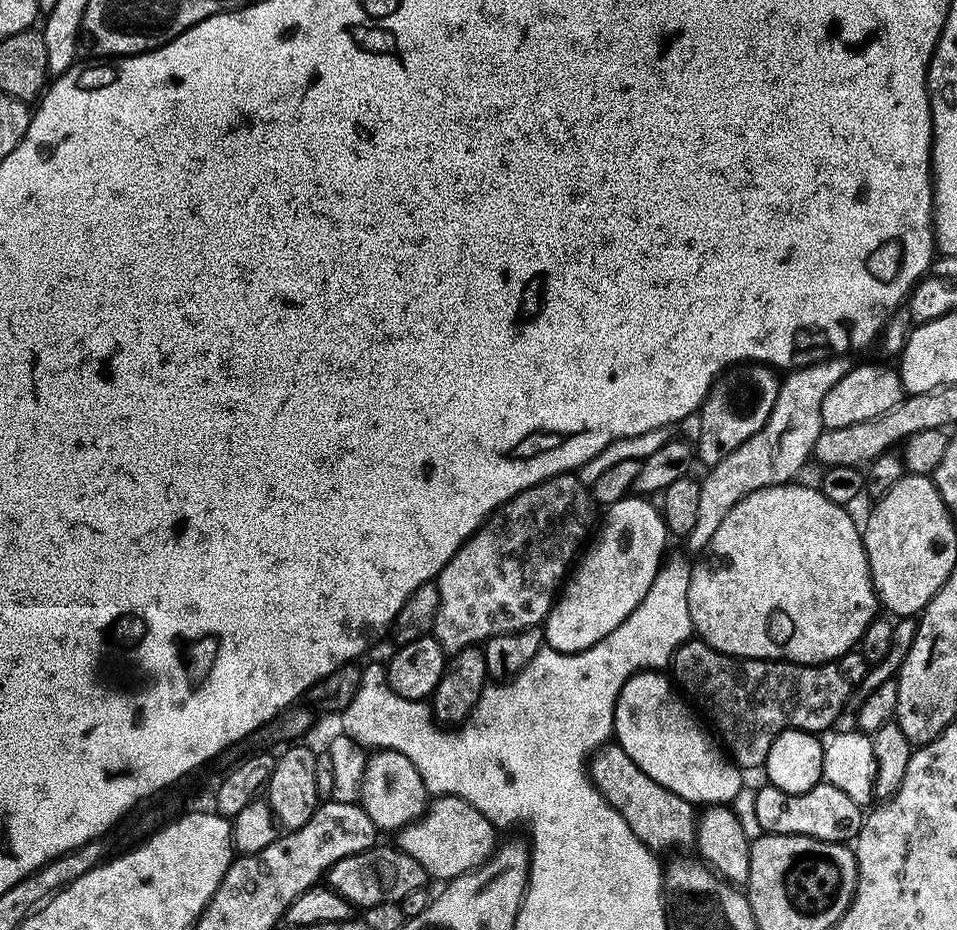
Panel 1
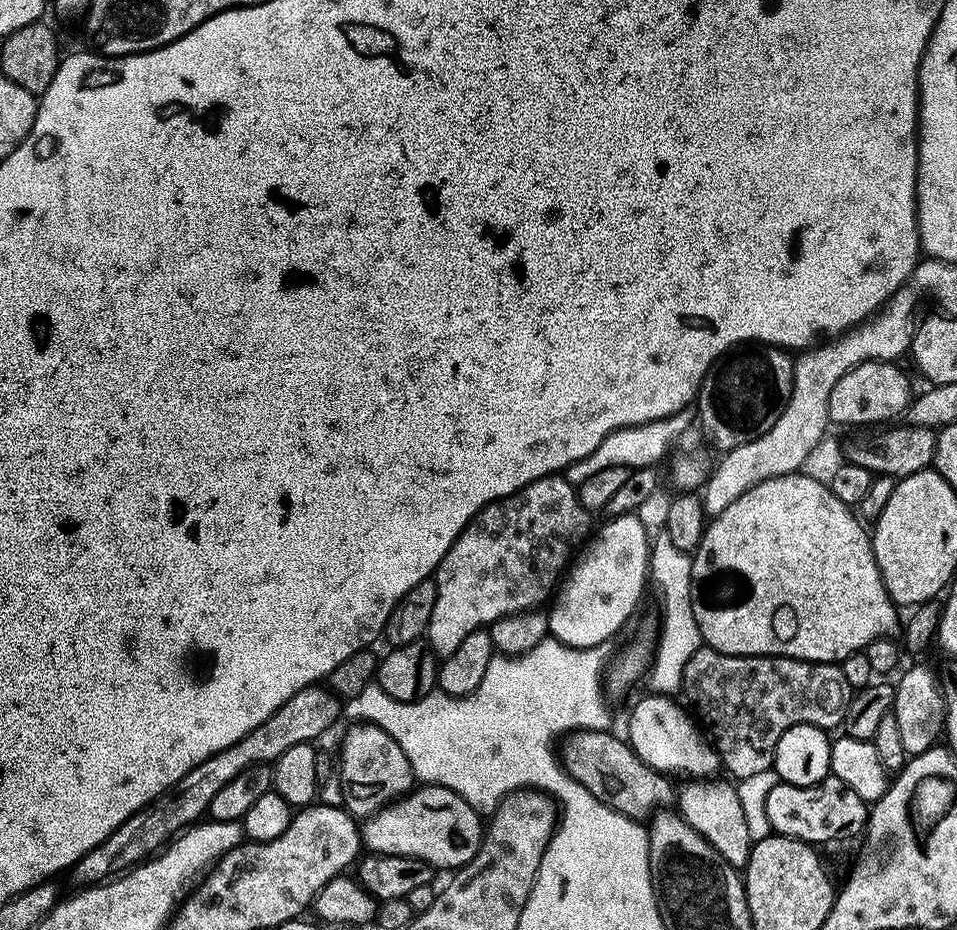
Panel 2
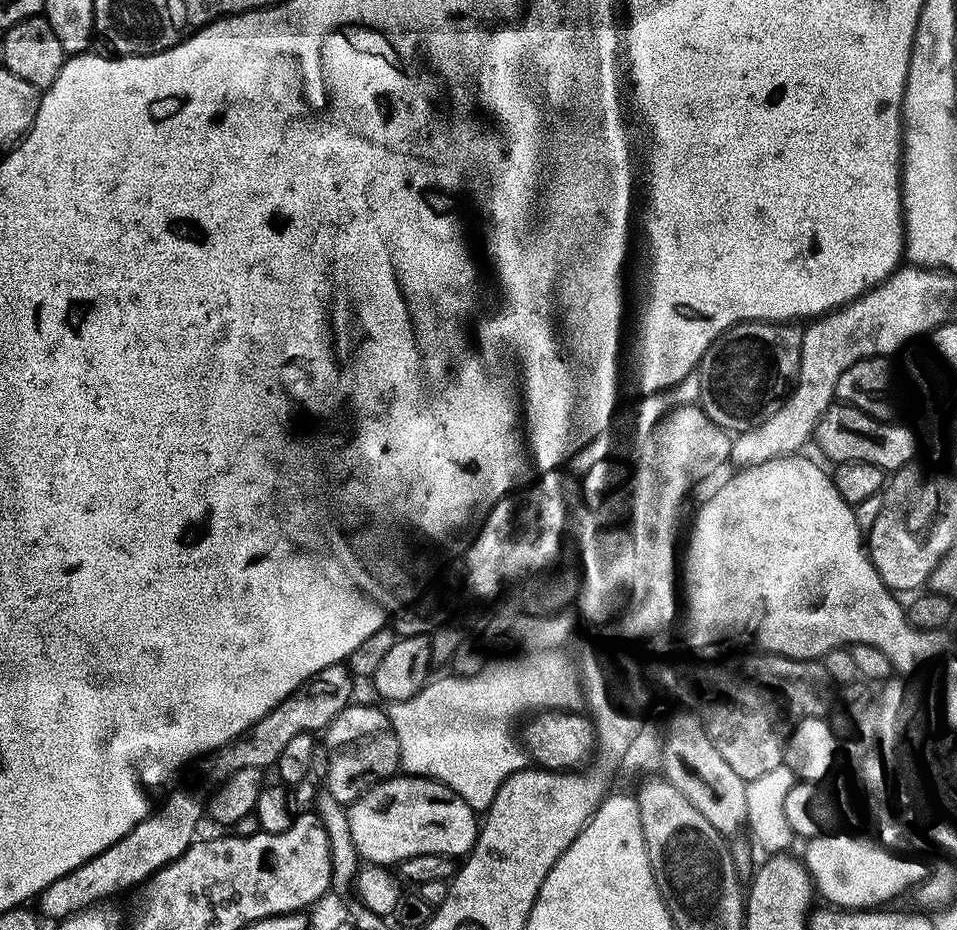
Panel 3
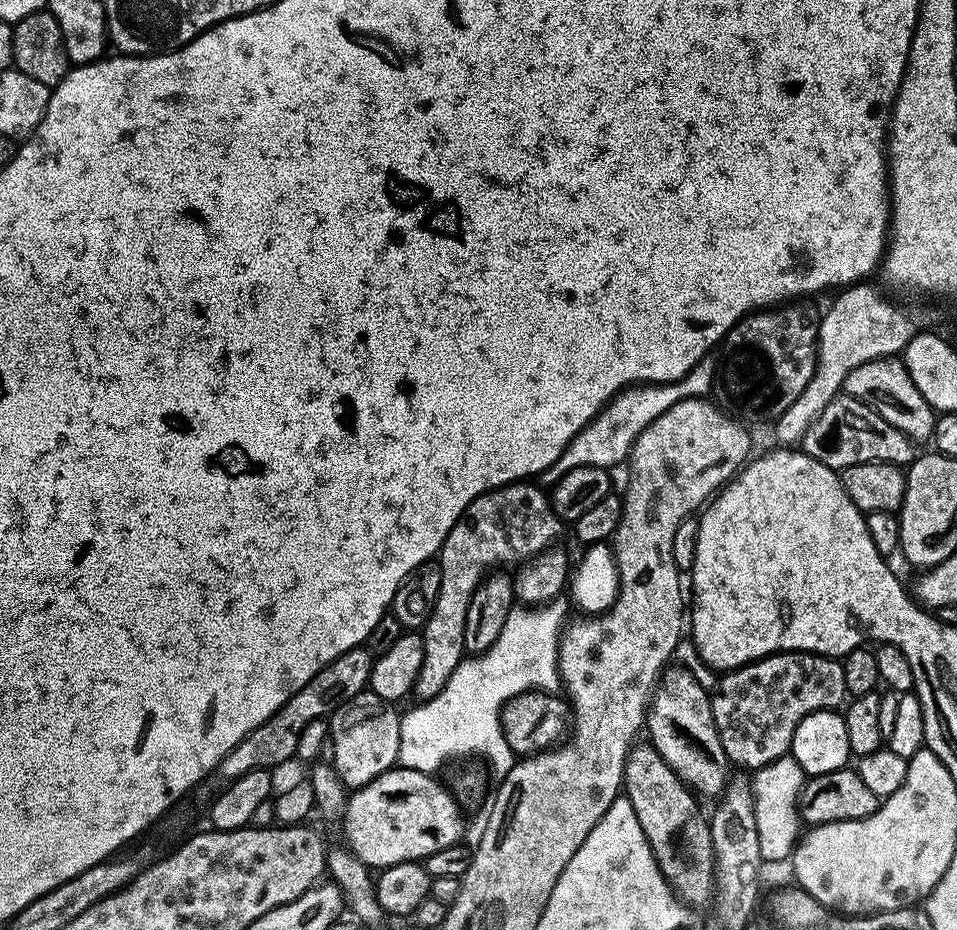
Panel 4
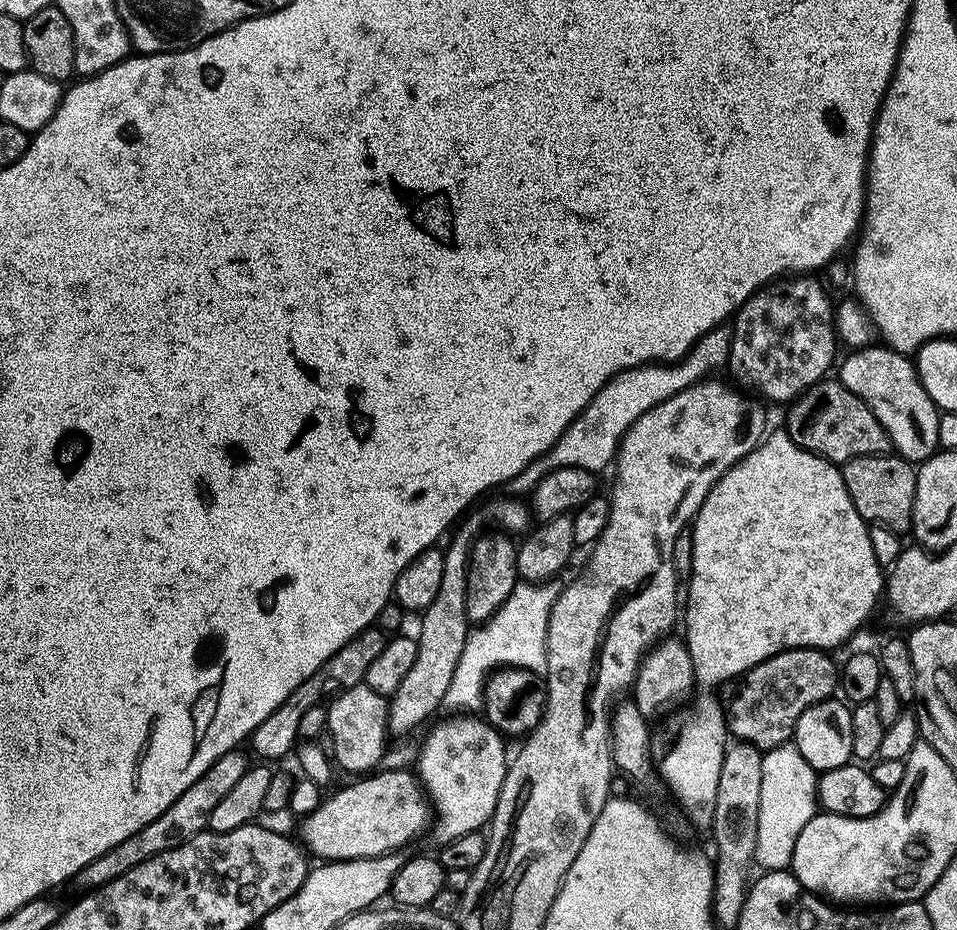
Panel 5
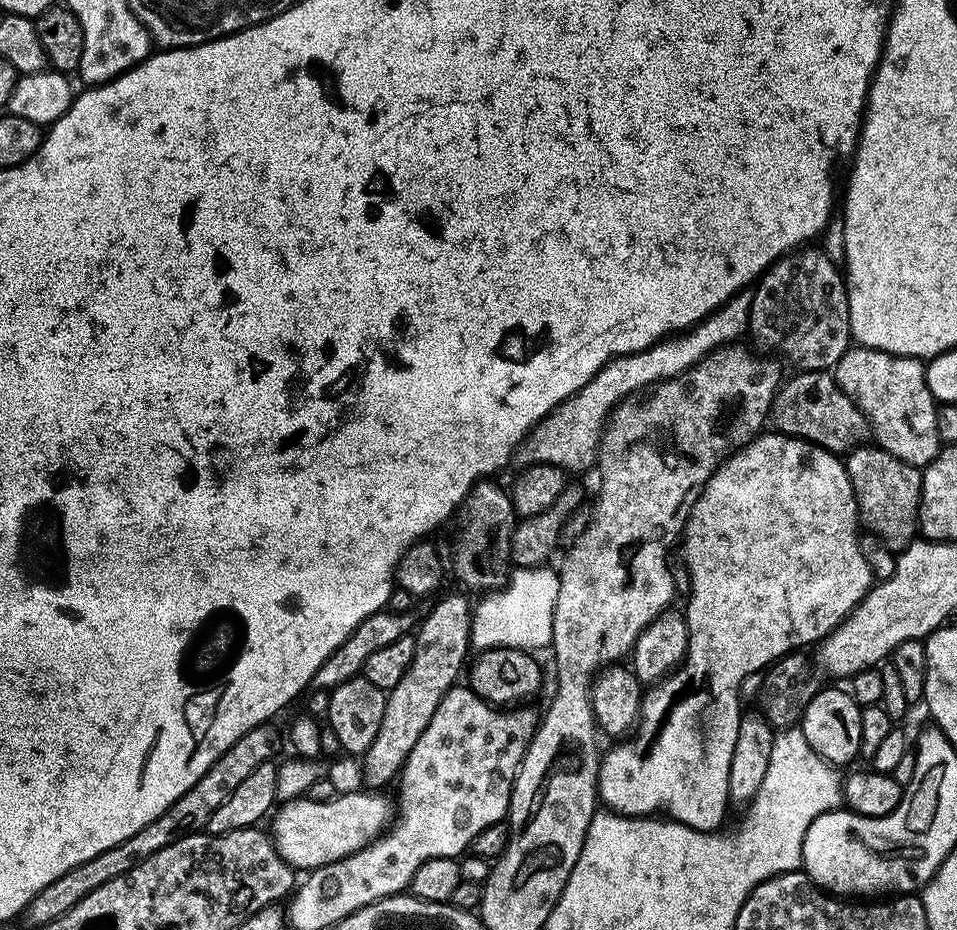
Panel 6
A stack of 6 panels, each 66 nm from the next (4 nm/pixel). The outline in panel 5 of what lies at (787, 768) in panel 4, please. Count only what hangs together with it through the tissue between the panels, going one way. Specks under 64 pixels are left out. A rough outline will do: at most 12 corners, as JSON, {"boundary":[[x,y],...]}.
{"boundary":[[795,746],[764,757],[755,863],[791,869],[818,814],[818,774]]}

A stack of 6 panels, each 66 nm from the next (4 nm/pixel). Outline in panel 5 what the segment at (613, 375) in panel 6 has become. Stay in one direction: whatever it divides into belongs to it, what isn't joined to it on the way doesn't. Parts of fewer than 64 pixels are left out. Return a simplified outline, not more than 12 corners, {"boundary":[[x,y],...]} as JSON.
{"boundary":[[716,328],[674,364],[618,374],[506,492],[527,497],[559,468],[611,469],[650,410],[731,358]]}

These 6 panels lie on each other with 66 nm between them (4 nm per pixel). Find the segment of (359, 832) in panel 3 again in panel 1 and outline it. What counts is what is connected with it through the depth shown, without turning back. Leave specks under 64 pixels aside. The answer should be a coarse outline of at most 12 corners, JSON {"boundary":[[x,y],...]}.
{"boundary":[[442,796],[398,833],[433,881],[495,854],[498,829],[462,798]]}

